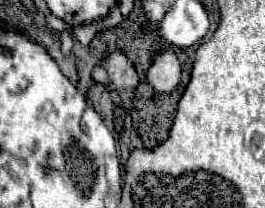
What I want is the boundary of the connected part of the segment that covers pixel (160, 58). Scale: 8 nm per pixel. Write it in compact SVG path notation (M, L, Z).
M160 49L148 67L146 79L160 93L174 91L180 81L180 61L170 49Z

